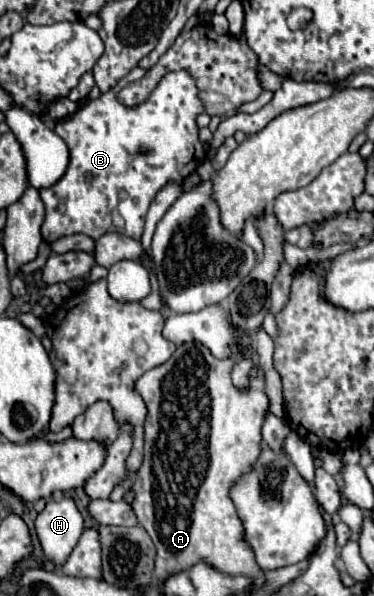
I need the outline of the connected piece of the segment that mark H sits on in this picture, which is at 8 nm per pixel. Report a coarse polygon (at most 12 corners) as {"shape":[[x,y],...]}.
{"shape":[[73,498],[47,500],[35,520],[43,552],[63,564],[83,530]]}

